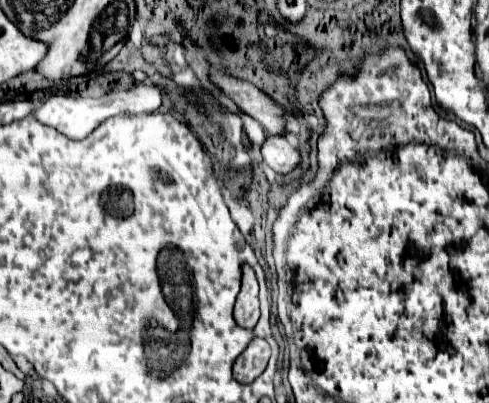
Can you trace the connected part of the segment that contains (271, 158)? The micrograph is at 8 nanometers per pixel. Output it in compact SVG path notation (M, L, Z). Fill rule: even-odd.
M270 135L262 143L260 151L262 151L264 163L270 165L280 175L288 175L300 163L298 151L280 135Z

